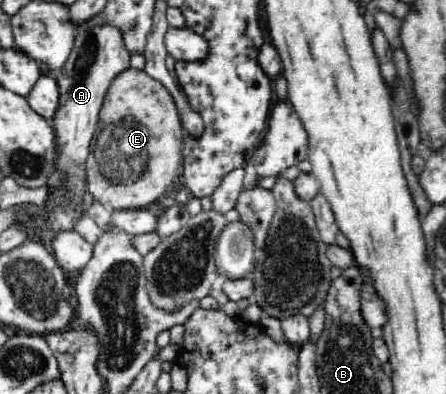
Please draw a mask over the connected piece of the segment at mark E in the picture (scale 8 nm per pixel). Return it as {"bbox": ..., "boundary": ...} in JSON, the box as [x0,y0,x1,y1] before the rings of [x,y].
{"bbox":[86,67,185,212],"boundary":[[[129,67],[127,70],[120,72],[111,84],[109,85],[107,94],[102,104],[98,125],[94,132],[93,141],[90,142],[90,157],[87,158],[86,172],[87,172],[87,190],[94,196],[94,200],[99,201],[104,207],[105,212],[108,210],[127,210],[127,209],[141,209],[148,208],[149,205],[155,203],[157,199],[162,195],[165,196],[170,189],[175,188],[176,180],[181,175],[182,166],[182,146],[183,138],[185,136],[185,130],[181,117],[179,117],[179,111],[173,102],[171,93],[167,91],[167,87],[163,86],[163,83],[156,81],[155,78],[148,75],[144,70],[138,70],[134,67]]]}

